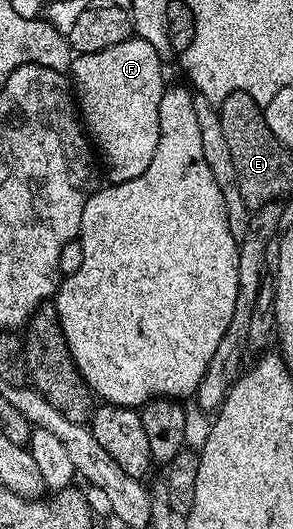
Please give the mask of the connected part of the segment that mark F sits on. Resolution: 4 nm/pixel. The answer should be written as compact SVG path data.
M132 36L100 52L79 54L68 71L85 133L99 151L106 153L111 183L136 180L152 164L160 140L162 58L148 39L138 37Z

